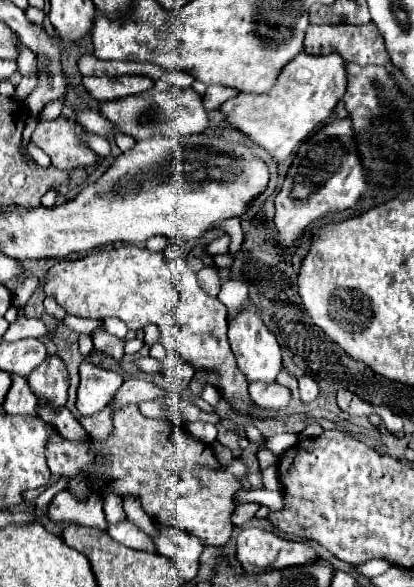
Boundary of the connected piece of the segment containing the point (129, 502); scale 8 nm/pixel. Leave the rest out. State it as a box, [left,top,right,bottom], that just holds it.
[124,497,154,537]

